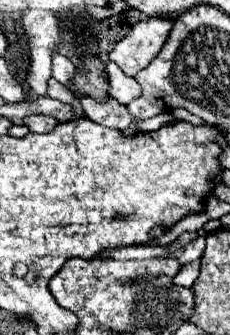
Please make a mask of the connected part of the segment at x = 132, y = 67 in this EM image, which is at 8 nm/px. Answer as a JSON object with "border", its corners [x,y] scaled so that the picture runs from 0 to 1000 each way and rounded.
{"border":[[[648,51],[587,69],[474,158],[474,176],[500,182],[543,224],[578,230],[683,170],[717,134],[717,110],[735,110],[743,81],[752,63],[709,51]]]}

